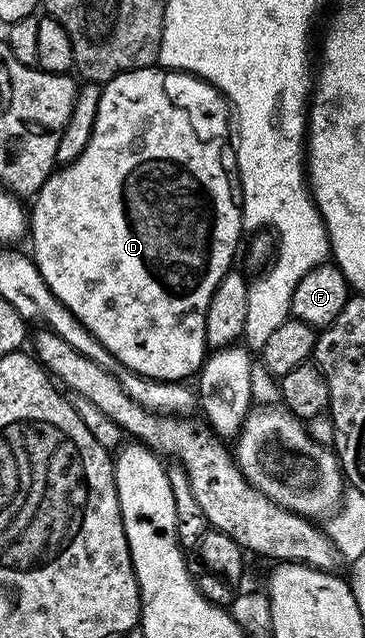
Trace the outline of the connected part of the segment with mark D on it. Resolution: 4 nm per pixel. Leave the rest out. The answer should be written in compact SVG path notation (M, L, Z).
M154 65L154 66L151 66L151 67L140 67L140 68L139 68L139 69L135 69L135 70L134 70L134 71L124 71L124 72L123 72L123 73L119 73L119 74L118 74L118 75L116 75L116 77L115 77L115 78L113 78L113 79L108 79L108 80L107 80L107 81L106 81L106 83L104 83L104 84L103 84L103 86L102 86L102 88L101 88L101 96L100 96L100 97L99 97L99 113L95 113L95 125L94 125L94 126L93 126L93 132L92 132L92 133L91 133L91 139L90 139L90 140L89 140L89 141L87 141L87 149L83 149L83 153L79 153L79 157L75 157L75 161L71 161L71 162L70 162L70 163L67 163L67 164L64 164L64 165L61 165L61 166L58 166L58 167L57 167L57 168L56 168L56 169L54 169L54 170L53 170L53 172L51 172L51 174L49 174L49 176L48 176L48 177L47 177L47 179L46 179L46 181L45 181L45 183L44 183L44 185L42 185L42 187L41 187L41 188L39 188L39 190L37 190L37 193L36 193L36 196L35 196L35 198L34 198L34 199L33 199L33 200L32 200L32 203L33 203L33 202L34 202L34 203L33 203L33 211L32 211L32 207L31 207L31 214L30 214L30 215L29 215L29 216L28 216L28 219L27 219L27 231L28 231L28 234L29 234L29 235L30 235L30 236L31 236L31 235L32 235L32 234L33 234L33 251L32 251L32 250L31 250L31 258L32 258L32 260L33 260L33 262L34 262L34 263L36 263L36 264L37 264L37 268L38 268L38 269L39 269L39 273L40 273L40 274L41 274L41 276L42 276L42 277L43 277L43 281L47 281L47 285L48 285L48 286L49 286L49 288L50 288L50 289L51 289L51 293L52 293L52 294L53 294L53 296L55 296L55 297L56 297L56 299L57 299L57 300L59 300L59 302L61 302L61 303L62 303L62 305L63 305L63 306L64 306L64 307L65 307L65 308L67 308L67 310L68 310L68 311L69 311L69 312L71 312L71 313L72 313L72 315L74 315L74 316L75 316L75 317L76 317L76 319L78 319L78 320L79 320L79 322L81 322L81 324L82 324L82 325L84 325L84 326L85 326L85 327L86 327L86 328L87 328L87 329L88 329L88 330L89 330L89 331L90 331L90 332L91 332L91 333L92 333L92 334L93 334L93 336L95 336L95 338L97 338L97 340L99 340L99 341L100 341L100 342L101 342L101 344L103 344L103 346L104 346L104 347L106 347L106 349L108 349L108 350L109 350L109 352L111 352L111 353L112 353L112 354L113 354L113 355L114 355L114 356L115 356L115 357L116 357L116 358L117 358L117 361L118 361L118 364L121 364L121 365L122 365L122 366L124 366L124 367L126 367L126 368L128 368L128 370L129 370L129 371L134 371L134 372L136 372L136 374L137 374L137 375L146 375L146 377L148 377L148 378L149 378L149 379L162 379L162 380L163 380L163 381L167 381L167 382L168 382L168 383L175 383L175 382L178 382L178 381L185 381L185 380L188 380L188 379L189 379L189 378L190 378L190 377L193 377L193 376L196 376L196 375L197 375L197 374L198 374L198 372L200 372L200 369L201 369L201 364L202 364L202 363L204 363L204 362L205 362L205 360L206 360L206 358L207 358L207 344L206 344L206 342L205 342L205 322L206 322L206 321L207 321L207 305L211 305L211 293L215 293L215 289L216 289L216 288L217 288L217 286L218 286L218 285L219 285L219 281L223 281L223 277L224 277L224 276L225 276L225 274L227 274L227 273L228 273L228 272L229 272L229 271L230 271L230 270L231 270L231 268L232 268L232 267L233 267L233 266L234 266L234 263L233 263L233 258L235 258L235 257L236 257L236 255L237 255L237 242L239 242L239 241L240 241L240 239L241 239L241 231L242 231L242 232L243 232L243 216L242 216L242 213L241 213L241 209L240 209L240 206L239 206L239 199L238 199L238 196L237 196L237 195L236 195L236 194L235 194L235 183L234 183L234 180L233 180L233 183L232 183L232 181L231 181L231 180L229 180L229 171L228 171L228 169L227 169L227 168L225 168L225 162L227 162L227 161L228 161L228 159L229 159L229 162L230 162L230 159L231 159L231 155L230 155L230 151L231 151L231 143L230 143L230 140L229 140L229 143L228 143L228 141L227 141L227 140L225 140L225 139L224 139L224 137L223 137L223 136L221 136L221 135L212 135L212 133L211 133L211 132L209 132L209 131L197 131L197 123L196 123L196 121L195 121L195 120L193 120L193 115L221 115L221 114L223 114L223 113L224 113L224 111L227 111L227 100L226 100L226 98L225 98L225 96L224 96L224 95L222 95L222 94L221 94L221 92L220 92L220 91L218 91L218 90L217 90L217 88L216 88L216 87L214 87L214 86L213 86L213 84L212 84L212 83L209 83L209 82L207 82L207 80L205 80L205 79L198 79L198 78L197 78L197 76L196 76L196 75L190 75L190 74L188 74L188 73L181 73L181 74L178 74L178 75L177 75L177 76L176 76L176 78L177 78L177 83L176 83L176 81L175 81L175 80L173 80L173 79L168 79L168 77L167 77L167 76L165 76L165 75L164 75L164 74L165 74L165 75L168 75L168 74L166 74L166 72L165 72L165 71L164 71L164 70L162 70L162 68L161 68L161 67L160 67L160 66L157 66L157 65Z

